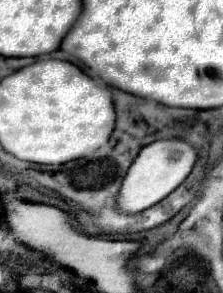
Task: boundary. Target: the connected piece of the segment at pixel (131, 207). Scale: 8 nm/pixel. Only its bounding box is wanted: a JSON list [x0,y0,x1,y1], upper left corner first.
[117,138,197,214]

